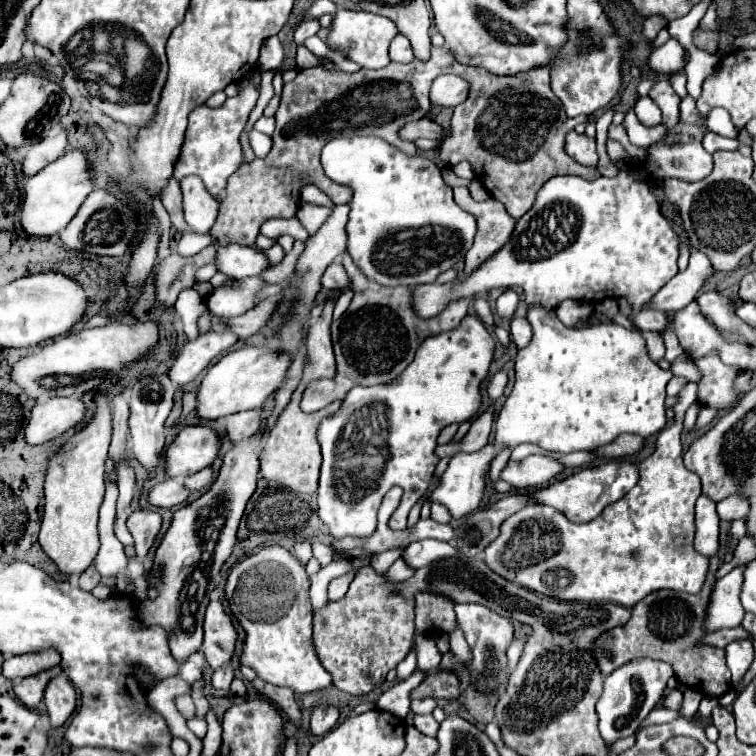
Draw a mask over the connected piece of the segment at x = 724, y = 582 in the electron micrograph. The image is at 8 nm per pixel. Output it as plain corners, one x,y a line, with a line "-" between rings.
733,568
727,576
719,578
709,596
707,614
703,622
703,632
711,634
721,628
737,628
743,620
743,606
739,600
743,584
743,574

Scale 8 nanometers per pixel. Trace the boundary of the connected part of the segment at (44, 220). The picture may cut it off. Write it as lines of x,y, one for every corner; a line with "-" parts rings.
69,150
59,160
45,166
35,176
27,178
21,190
21,206
19,206
19,226
27,236
39,236
47,238
53,234
59,234
75,216
81,202
89,196
93,190
91,178
87,174
87,162
85,154
81,150

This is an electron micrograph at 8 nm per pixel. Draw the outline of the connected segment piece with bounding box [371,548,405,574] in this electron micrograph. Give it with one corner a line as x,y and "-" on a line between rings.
398,548
393,550
388,550
386,552
376,554
371,562
371,566
380,574
385,573
391,564
403,553
405,548

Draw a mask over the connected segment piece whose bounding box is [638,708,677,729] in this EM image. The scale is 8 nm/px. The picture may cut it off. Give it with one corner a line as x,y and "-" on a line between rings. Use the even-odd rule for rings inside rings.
655,708
651,710
651,714
643,720
643,724
638,729
645,728
645,726
651,726
651,724
661,724
661,722
671,722
673,718
677,718
675,710
667,710
667,708

